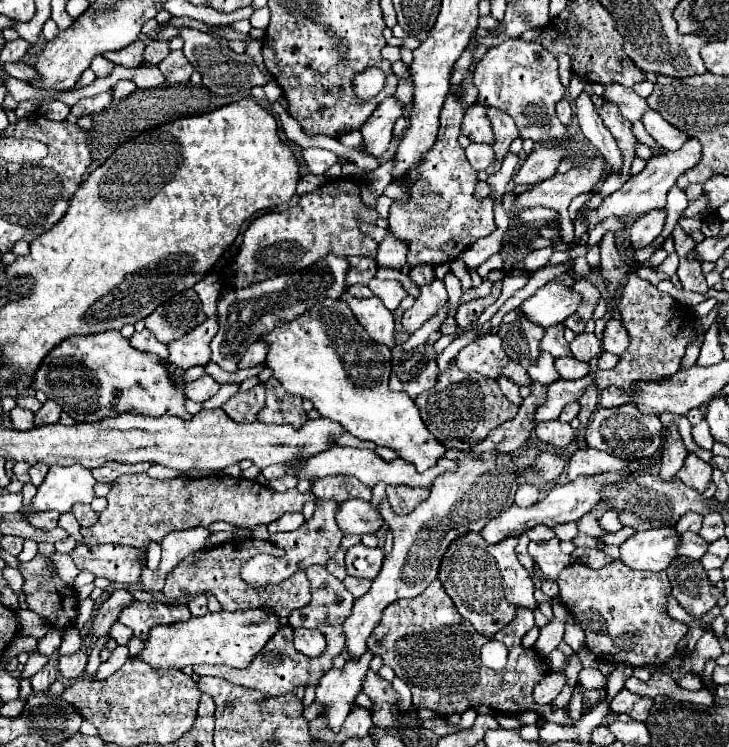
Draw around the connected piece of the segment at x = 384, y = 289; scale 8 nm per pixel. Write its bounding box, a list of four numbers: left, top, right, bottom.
[368,278,406,310]

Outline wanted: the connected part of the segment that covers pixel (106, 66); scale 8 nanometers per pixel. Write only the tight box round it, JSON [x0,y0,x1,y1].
[90,56,114,78]

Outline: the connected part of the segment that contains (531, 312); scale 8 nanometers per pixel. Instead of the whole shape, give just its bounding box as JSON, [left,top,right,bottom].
[520,280,582,328]

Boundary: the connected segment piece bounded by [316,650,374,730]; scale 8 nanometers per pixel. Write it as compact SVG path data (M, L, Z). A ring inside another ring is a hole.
M366 650L358 660L348 660L342 668L330 668L330 670L320 678L318 688L316 688L316 702L322 702L322 704L326 706L326 710L322 712L322 716L326 718L328 726L330 726L332 730L338 730L338 728L342 726L342 722L346 720L348 710L352 710L354 698L356 698L356 694L358 694L360 688L362 688L362 680L364 680L364 676L366 676L366 672L368 672L368 664L370 664L372 656L374 656L374 654L372 654L370 650Z

